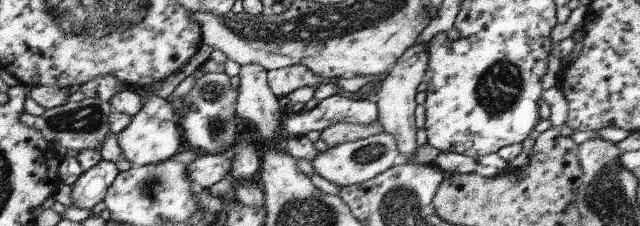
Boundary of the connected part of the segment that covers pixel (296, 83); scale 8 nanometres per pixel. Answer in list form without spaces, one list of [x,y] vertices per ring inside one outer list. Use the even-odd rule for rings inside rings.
[[[292,64],[290,67],[267,71],[266,79],[270,91],[278,99],[287,96],[288,93],[295,89],[304,86],[316,89],[320,84],[331,81],[328,78],[321,78],[318,74],[312,73],[306,66],[301,64]]]

